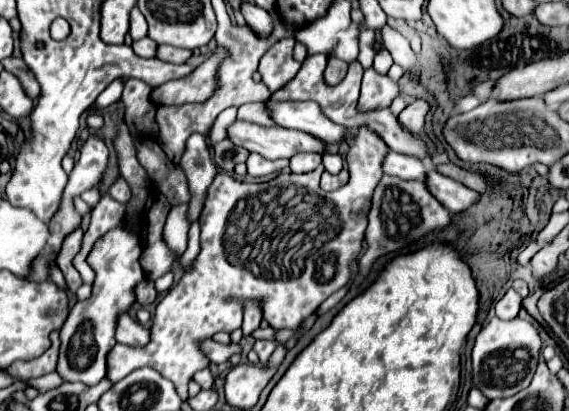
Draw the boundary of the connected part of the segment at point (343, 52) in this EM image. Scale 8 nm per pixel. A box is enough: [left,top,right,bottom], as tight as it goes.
[332,23,358,63]

